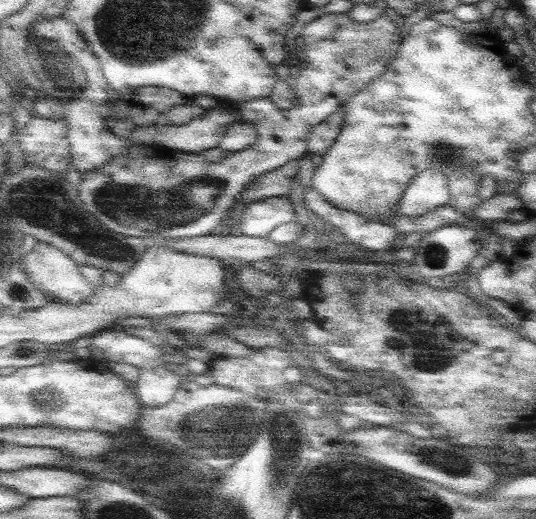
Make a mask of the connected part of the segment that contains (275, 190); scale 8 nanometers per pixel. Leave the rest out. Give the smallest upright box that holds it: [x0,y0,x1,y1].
[236,159,300,205]

